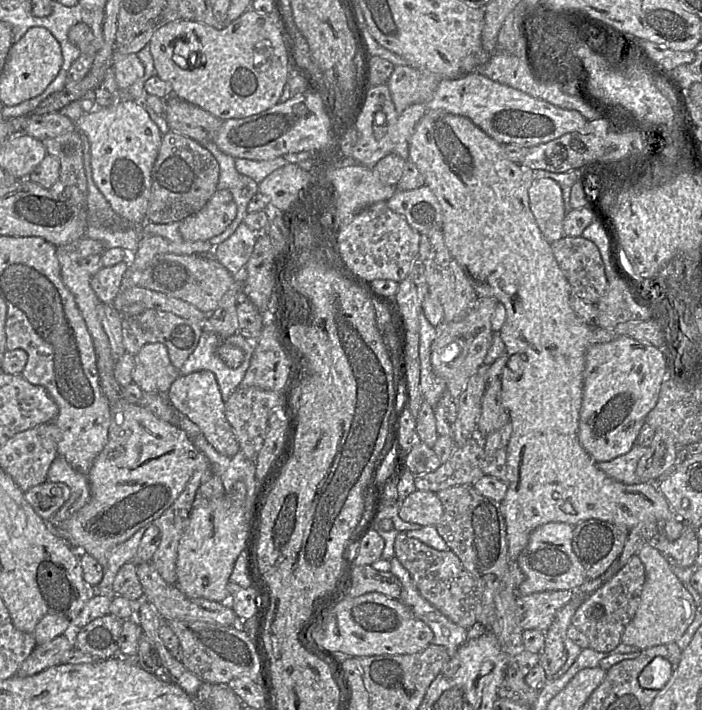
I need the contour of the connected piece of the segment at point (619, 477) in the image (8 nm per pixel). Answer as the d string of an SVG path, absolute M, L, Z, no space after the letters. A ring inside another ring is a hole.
M635 444L627 453L609 461L598 462L596 466L621 483L636 484L639 483L636 475L637 464L646 451L646 447Z

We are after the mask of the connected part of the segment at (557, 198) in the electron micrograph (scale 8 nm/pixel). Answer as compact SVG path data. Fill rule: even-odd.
M535 178L529 189L530 209L548 243L563 237L563 221L567 207L561 186L550 178Z

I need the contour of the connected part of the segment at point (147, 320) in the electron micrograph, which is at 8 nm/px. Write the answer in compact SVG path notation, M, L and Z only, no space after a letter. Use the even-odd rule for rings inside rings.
M148 308L134 316L125 316L122 322L123 345L127 353L136 355L148 343L161 343L166 346L171 363L180 369L195 350L203 333L202 323L177 316L154 308Z

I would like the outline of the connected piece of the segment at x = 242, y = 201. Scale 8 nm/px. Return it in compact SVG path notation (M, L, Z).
M214 142L200 144L215 157L219 164L217 190L226 189L231 192L237 206L237 214L230 224L238 223L238 227L248 213L249 201L258 192L258 183L240 174L235 168L235 158L222 152Z

